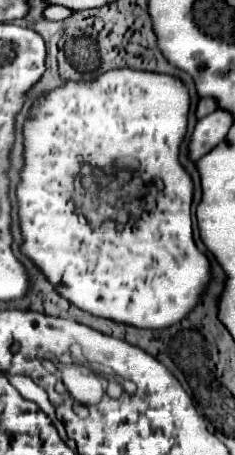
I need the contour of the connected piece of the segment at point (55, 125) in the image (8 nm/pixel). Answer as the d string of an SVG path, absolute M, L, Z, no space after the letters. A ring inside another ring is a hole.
M130 67L92 73L84 81L68 79L62 81L62 85L36 97L30 109L30 117L22 127L24 165L16 185L22 233L20 253L26 255L46 275L60 297L78 309L124 325L142 329L166 329L174 325L174 321L182 321L182 317L186 317L186 313L198 305L198 297L206 293L212 281L212 269L208 257L194 245L190 215L194 189L188 189L188 181L192 185L192 177L178 159L180 145L188 131L188 111L190 95L182 79L168 73ZM82 161L90 161L104 171L112 171L118 161L130 169L136 169L138 163L140 175L146 183L158 179L160 193L154 199L148 199L144 205L146 213L142 213L134 227L126 225L124 231L100 227L94 231L84 217L74 213L70 203L72 185L80 173Z

